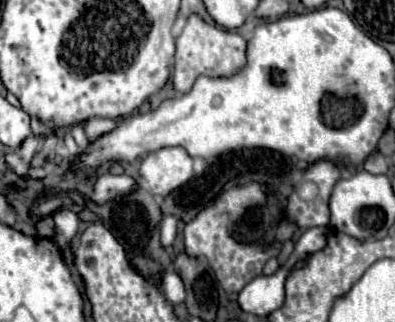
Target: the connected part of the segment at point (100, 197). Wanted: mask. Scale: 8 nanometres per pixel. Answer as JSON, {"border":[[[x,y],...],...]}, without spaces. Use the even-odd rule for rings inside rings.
{"border":[[[103,173],[97,177],[95,187],[93,187],[93,195],[91,199],[95,203],[105,203],[111,201],[117,195],[127,195],[137,187],[137,181],[131,179],[129,175],[111,175],[111,173]]]}

